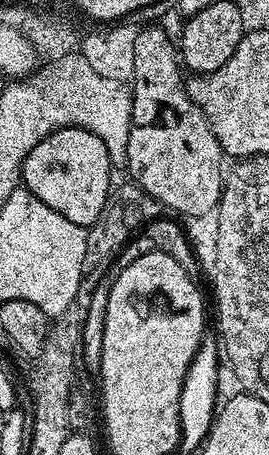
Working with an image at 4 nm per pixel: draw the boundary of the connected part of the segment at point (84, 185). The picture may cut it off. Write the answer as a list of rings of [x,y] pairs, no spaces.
[[[82,127],[55,130],[31,149],[21,164],[22,184],[45,205],[86,229],[101,214],[111,194],[113,164],[107,147],[99,137]]]

